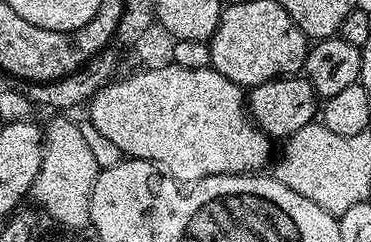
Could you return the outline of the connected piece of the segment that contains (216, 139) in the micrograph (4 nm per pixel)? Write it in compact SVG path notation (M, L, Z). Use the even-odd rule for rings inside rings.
M168 64L157 69L145 69L137 71L138 73L130 73L127 77L119 76L117 79L111 80L102 86L88 101L88 119L96 127L96 131L100 131L100 135L104 135L104 139L108 139L111 143L116 143L116 147L120 147L123 155L130 159L139 161L153 161L159 169L168 177L174 178L179 183L193 183L202 181L206 177L219 177L220 175L228 175L229 173L237 173L239 175L254 175L262 169L266 164L269 166L270 161L270 145L271 138L267 137L257 125L250 119L248 112L248 97L244 92L243 86L232 83L232 79L224 79L224 75L220 75L220 71L209 67L197 69L196 67L180 67L176 64Z

